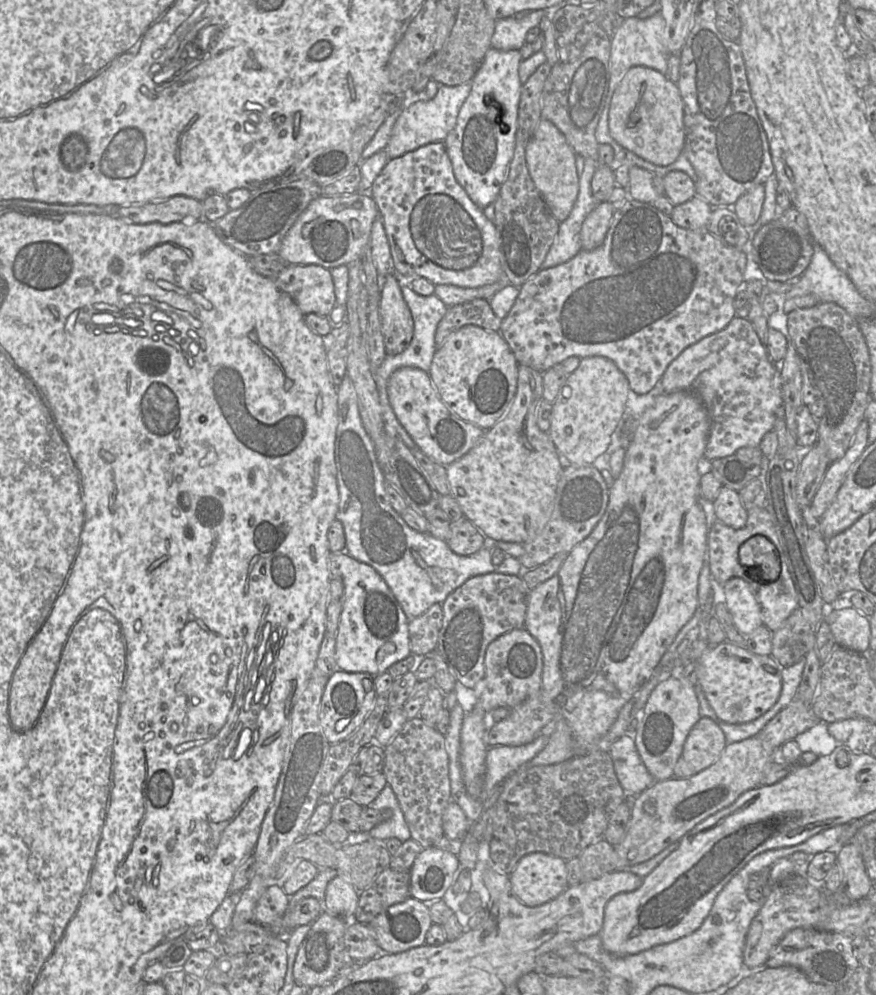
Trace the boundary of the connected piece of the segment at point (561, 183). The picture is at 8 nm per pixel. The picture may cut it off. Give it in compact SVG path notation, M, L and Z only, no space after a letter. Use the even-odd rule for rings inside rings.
M542 118L526 145L525 158L530 176L551 214L559 222L564 221L571 213L579 192L576 153L564 134L552 122Z

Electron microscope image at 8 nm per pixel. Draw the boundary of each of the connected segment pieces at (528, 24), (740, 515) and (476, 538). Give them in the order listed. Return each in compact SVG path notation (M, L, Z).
M533 10L522 18L508 17L496 21L491 48L508 51L519 50L526 45L526 35L530 29L538 28L544 10Z
M722 486L712 503L716 518L721 523L734 529L741 529L746 525L748 511L743 506L737 491Z
M465 517L451 520L450 536L446 543L456 554L468 556L485 546L484 535Z

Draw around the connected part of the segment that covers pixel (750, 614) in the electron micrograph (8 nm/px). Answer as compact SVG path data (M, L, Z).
M729 579L722 585L722 598L736 629L744 636L763 625L761 608L748 582Z

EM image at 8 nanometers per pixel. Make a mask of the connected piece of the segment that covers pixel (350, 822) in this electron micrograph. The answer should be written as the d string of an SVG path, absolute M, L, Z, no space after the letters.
M350 798L334 801L331 810L331 821L339 823L351 834L368 832L374 826L389 820L390 809L375 810L367 806L361 810Z

